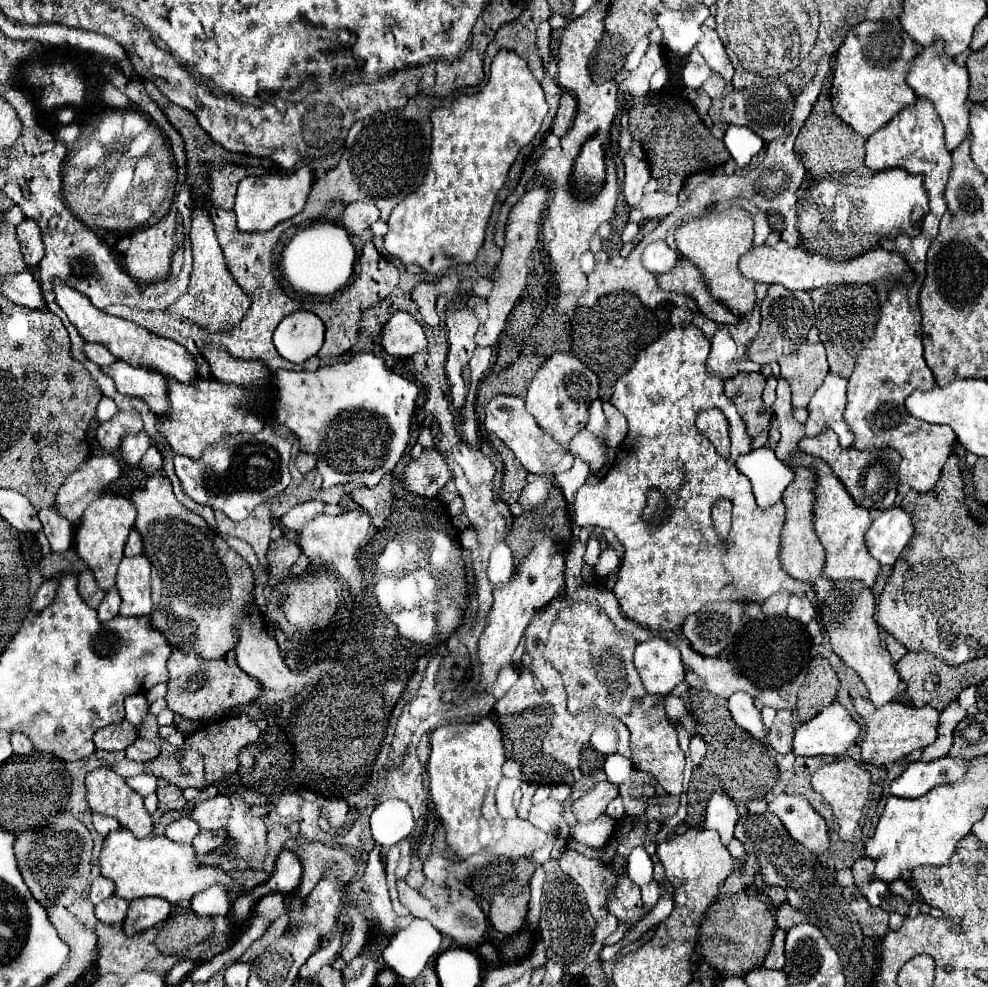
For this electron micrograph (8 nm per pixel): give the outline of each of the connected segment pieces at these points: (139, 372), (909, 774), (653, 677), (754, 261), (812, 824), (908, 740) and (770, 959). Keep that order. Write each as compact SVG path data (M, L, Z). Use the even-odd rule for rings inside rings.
M117 360L111 366L101 368L109 378L113 378L117 392L125 396L141 398L153 408L153 412L165 416L169 412L169 400L167 400L167 384L165 378L159 372L153 372L149 368L131 366L125 360Z
M943 756L933 762L911 762L907 770L893 780L891 794L899 798L919 798L939 784L951 784L965 776L971 760Z
M651 638L637 644L635 668L649 694L667 696L685 678L685 668L677 646L663 638Z
M779 240L775 246L765 246L763 244L763 246L751 248L747 254L743 254L739 258L739 272L745 278L751 278L755 282L781 284L787 290L811 290L811 288L821 288L821 286L833 284L835 276L841 278L841 274L843 274L843 262L835 262L835 260L829 260L829 258L819 256L819 254L809 254L803 248L793 248L793 246L785 244L783 240ZM829 264L835 264L835 266L831 266L833 270L827 268Z
M779 794L769 802L769 812L779 816L791 838L801 842L805 848L809 848L817 856L829 852L827 824L803 796Z
M855 698L853 706L867 724L865 726L865 738L861 742L861 756L863 756L863 762L867 762L867 764L883 766L883 764L897 762L903 756L911 754L913 750L925 748L937 740L939 712L935 708L931 708L929 704L907 706L901 702L889 702L889 704L883 704L881 708L875 708L869 700Z
M777 928L775 936L773 936L773 946L765 958L765 968L773 968L779 970L785 964L785 932L781 932L781 928Z

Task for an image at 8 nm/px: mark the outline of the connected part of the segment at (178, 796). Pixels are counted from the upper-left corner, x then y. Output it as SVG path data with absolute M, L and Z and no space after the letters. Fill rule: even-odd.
M159 778L159 786L157 786L157 798L159 798L159 806L165 810L179 810L187 802L177 786L171 786L169 782L165 782L161 778Z

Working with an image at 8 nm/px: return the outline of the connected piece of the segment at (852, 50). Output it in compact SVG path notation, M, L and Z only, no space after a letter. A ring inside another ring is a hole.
M899 20L891 22L861 22L849 30L841 48L835 54L831 104L833 112L847 122L857 134L871 136L885 126L903 106L917 100L915 92L905 82L911 60L917 48L913 38L901 28Z

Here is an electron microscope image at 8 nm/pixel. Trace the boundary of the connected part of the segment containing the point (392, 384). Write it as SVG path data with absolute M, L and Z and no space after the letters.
M357 354L349 362L321 366L315 372L277 370L273 384L275 420L297 434L301 452L317 454L323 488L349 482L363 482L373 488L403 456L421 390L391 372L379 356Z

